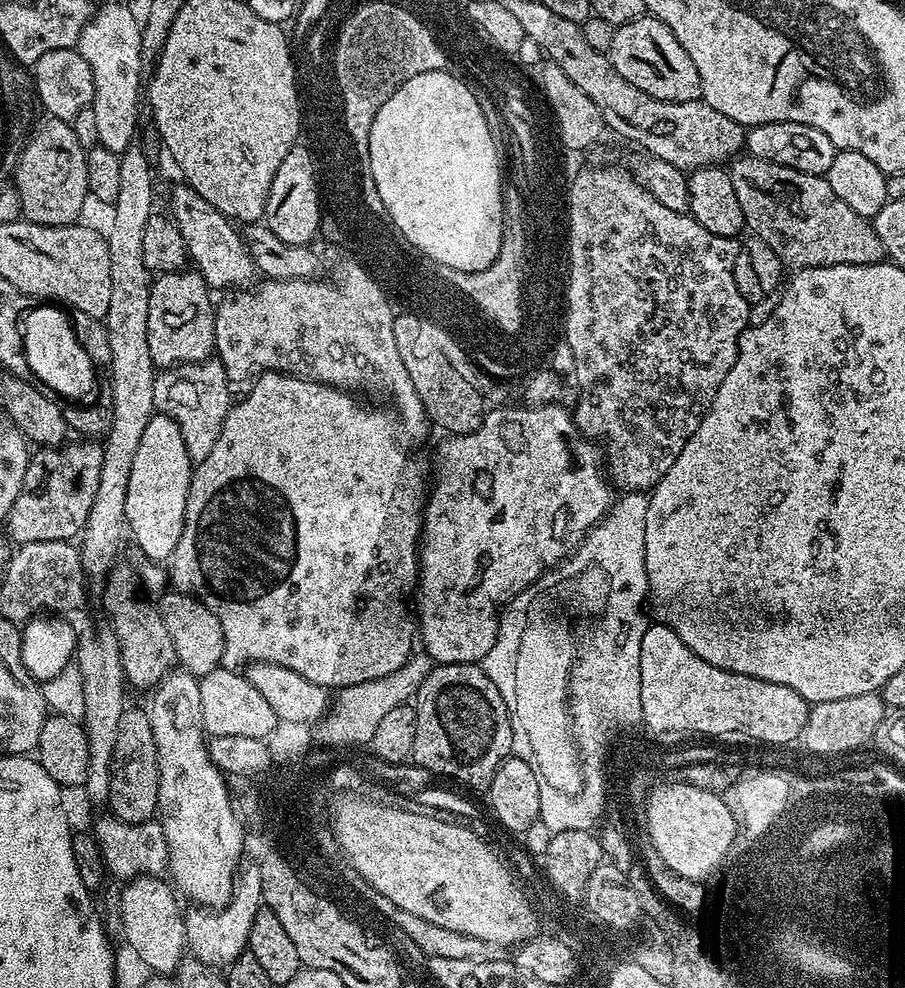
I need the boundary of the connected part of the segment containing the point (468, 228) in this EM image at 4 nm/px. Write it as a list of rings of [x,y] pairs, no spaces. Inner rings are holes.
[[[424,73],[410,78],[398,91],[378,110],[374,118],[374,126],[370,130],[369,138],[369,162],[372,167],[374,182],[377,184],[378,194],[386,201],[386,210],[394,213],[394,222],[402,234],[410,237],[410,242],[420,244],[432,252],[432,258],[438,263],[452,267],[454,271],[478,272],[495,263],[500,252],[500,244],[503,242],[503,219],[500,213],[500,184],[496,174],[496,155],[489,139],[483,134],[482,122],[476,120],[476,104],[472,104],[472,95],[462,95],[459,89],[448,81],[448,76],[426,76]]]

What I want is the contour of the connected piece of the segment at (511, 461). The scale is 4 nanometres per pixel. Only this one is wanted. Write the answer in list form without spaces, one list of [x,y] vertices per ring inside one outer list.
[[[555,403],[546,404],[543,406],[536,406],[531,409],[533,411],[532,413],[524,412],[520,416],[520,420],[524,425],[521,426],[520,429],[517,430],[514,425],[511,424],[510,421],[507,420],[506,417],[503,416],[503,411],[500,410],[492,410],[487,413],[484,417],[484,425],[480,427],[477,432],[472,432],[469,434],[469,436],[452,436],[451,438],[445,439],[448,440],[445,442],[444,445],[441,446],[440,449],[436,452],[436,489],[431,489],[430,495],[427,497],[426,503],[422,509],[422,543],[419,545],[418,548],[418,589],[420,588],[421,596],[420,596],[420,620],[418,616],[418,636],[420,639],[420,636],[422,639],[424,639],[424,644],[426,647],[427,655],[431,656],[433,661],[442,663],[442,664],[474,664],[477,662],[480,662],[483,660],[485,654],[490,650],[493,642],[493,637],[490,635],[492,633],[495,633],[498,628],[498,620],[496,616],[496,604],[502,604],[502,606],[507,605],[510,600],[514,596],[517,595],[517,593],[520,593],[525,588],[527,588],[528,585],[534,583],[543,573],[552,568],[553,566],[556,566],[560,564],[562,560],[566,556],[569,555],[570,548],[564,543],[568,540],[568,523],[572,520],[572,536],[574,538],[573,541],[579,542],[585,537],[585,533],[588,533],[591,531],[592,528],[596,527],[597,524],[600,523],[601,520],[604,519],[605,516],[608,515],[610,511],[610,503],[608,504],[608,488],[610,489],[610,484],[607,479],[602,475],[601,469],[600,472],[598,469],[596,469],[596,456],[598,460],[598,452],[595,447],[589,441],[583,439],[583,438],[576,438],[576,441],[572,444],[572,456],[570,453],[568,453],[568,444],[566,441],[564,441],[564,435],[567,434],[569,431],[570,433],[573,431],[574,428],[574,421],[570,415],[569,409],[566,407],[560,408],[561,406],[557,406]]]

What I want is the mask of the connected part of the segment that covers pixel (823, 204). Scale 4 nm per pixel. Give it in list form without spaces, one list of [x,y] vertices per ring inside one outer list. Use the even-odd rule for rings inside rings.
[[[742,154],[729,161],[726,168],[734,194],[738,197],[747,227],[776,254],[786,268],[828,268],[830,265],[870,265],[883,263],[887,252],[878,238],[875,227],[854,213],[846,202],[831,189],[825,175],[806,174],[805,171],[784,167],[772,161],[760,160],[751,154]]]

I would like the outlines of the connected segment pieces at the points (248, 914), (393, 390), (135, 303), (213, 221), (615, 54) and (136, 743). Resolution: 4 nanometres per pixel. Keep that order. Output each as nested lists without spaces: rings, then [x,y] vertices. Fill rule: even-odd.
[[[247,866],[239,869],[232,896],[223,908],[209,914],[204,910],[185,911],[184,918],[184,943],[191,959],[203,964],[209,970],[227,970],[232,967],[239,956],[246,951],[250,938],[250,926],[262,906],[264,895],[260,889],[259,867]]]
[[[353,272],[352,276],[347,279],[346,288],[336,290],[332,282],[323,284],[320,278],[311,280],[271,280],[265,279],[264,285],[257,292],[244,292],[248,290],[240,290],[237,296],[232,296],[229,300],[219,301],[218,307],[215,309],[216,317],[216,342],[215,351],[218,353],[218,359],[224,365],[226,370],[226,378],[229,385],[233,389],[247,389],[249,385],[255,381],[257,376],[263,376],[266,372],[283,372],[285,376],[299,376],[302,380],[313,380],[316,384],[329,384],[331,388],[339,388],[349,394],[361,394],[360,392],[381,392],[384,396],[389,396],[396,403],[396,408],[400,411],[402,419],[408,423],[408,432],[412,436],[424,436],[430,429],[430,421],[426,410],[422,406],[422,398],[418,398],[418,390],[414,390],[414,382],[410,382],[410,374],[406,374],[406,366],[402,366],[402,354],[389,348],[378,350],[373,346],[374,342],[388,345],[391,341],[389,329],[388,308],[384,305],[384,300],[380,297],[380,292],[375,290],[367,279],[361,274]]]
[[[132,142],[120,156],[122,170],[118,198],[112,212],[112,229],[106,232],[112,289],[108,303],[106,327],[110,342],[113,394],[113,422],[103,437],[102,470],[98,478],[98,494],[90,506],[90,514],[78,540],[81,566],[85,577],[92,576],[103,581],[117,559],[120,535],[125,535],[126,490],[130,486],[130,470],[134,470],[134,454],[138,454],[138,442],[142,442],[142,430],[154,414],[152,399],[157,373],[150,358],[148,345],[148,293],[150,273],[142,262],[142,234],[148,219],[154,214],[152,208],[152,168],[148,156]]]
[[[181,186],[173,190],[170,216],[186,242],[191,263],[204,277],[209,289],[228,288],[231,284],[244,286],[251,276],[257,275],[256,265],[252,263],[252,256],[237,225],[214,206],[210,206],[210,202],[206,202],[206,198],[202,198],[192,188]]]
[[[651,14],[619,25],[606,55],[612,61],[614,70],[618,70],[618,74],[622,74],[622,78],[626,78],[630,86],[638,86],[638,90],[650,94],[656,100],[681,104],[701,99],[698,70],[694,62],[690,62],[690,54],[684,49],[682,42],[674,38],[670,26]]]
[[[125,707],[124,713],[118,718],[118,734],[114,734],[114,739],[113,756],[109,762],[110,790],[107,807],[117,820],[131,824],[151,821],[156,803],[156,765],[149,713],[144,708]]]

